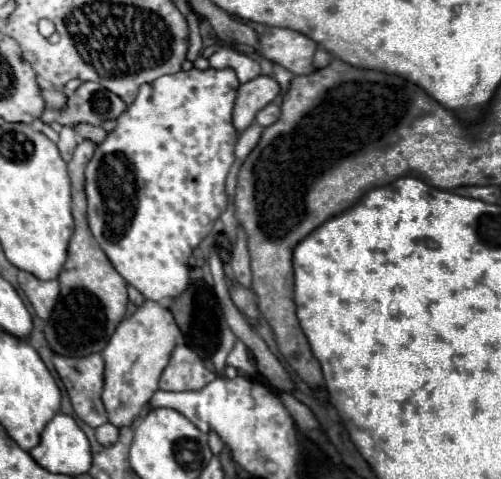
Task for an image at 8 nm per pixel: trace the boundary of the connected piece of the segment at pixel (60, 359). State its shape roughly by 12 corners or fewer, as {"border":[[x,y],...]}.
{"border":[[101,353],[65,357],[53,365],[77,417],[107,423],[101,401]]}

